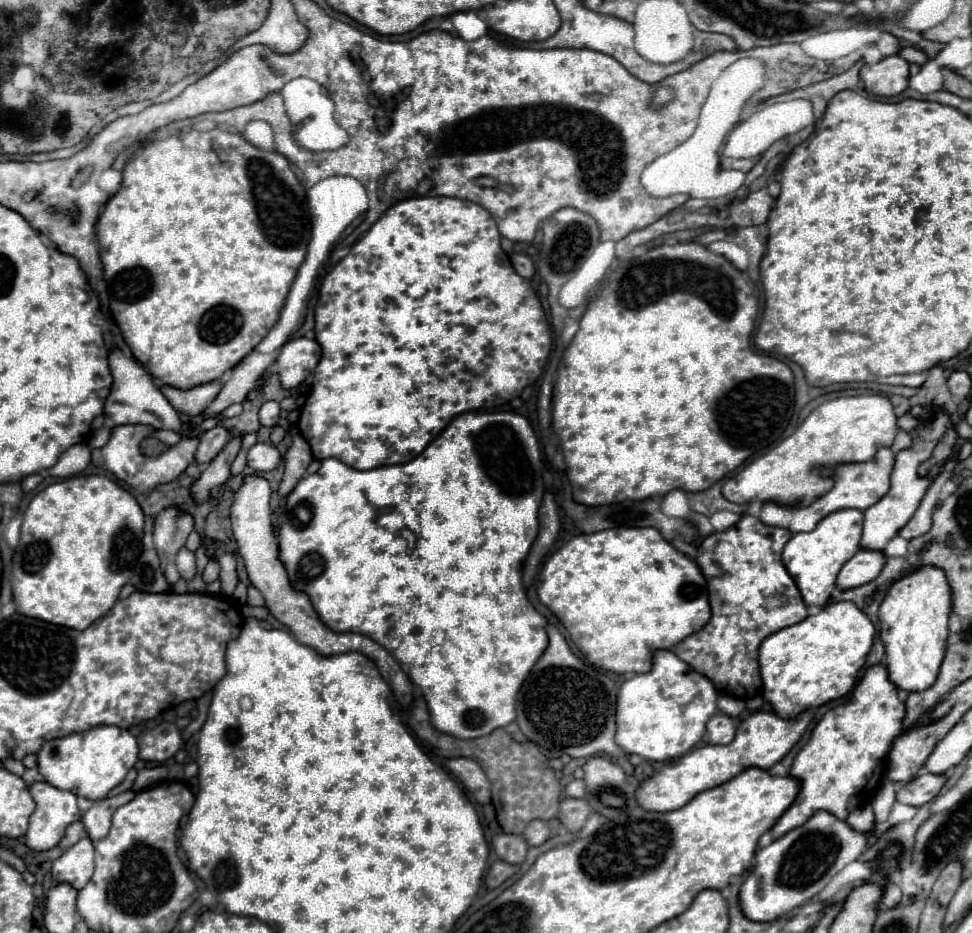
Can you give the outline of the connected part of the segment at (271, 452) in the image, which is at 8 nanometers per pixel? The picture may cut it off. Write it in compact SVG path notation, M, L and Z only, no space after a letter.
M257 442L255 446L251 446L247 450L247 466L259 470L259 472L267 472L277 468L277 464L281 462L281 454L277 452L275 446L267 446Z

